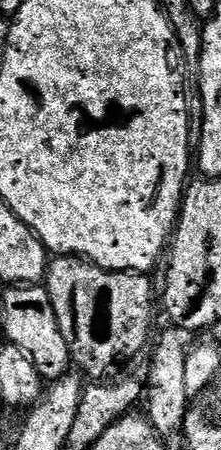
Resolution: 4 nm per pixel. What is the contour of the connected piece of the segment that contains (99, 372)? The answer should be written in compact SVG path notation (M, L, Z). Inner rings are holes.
M58 255L49 262L44 278L44 287L52 299L52 311L56 311L56 323L60 323L60 331L64 335L64 343L68 343L71 362L73 362L77 368L79 365L79 367L90 376L89 380L91 382L102 383L107 379L113 378L115 376L113 373L116 372L129 357L136 356L137 353L145 347L146 340L150 337L150 324L154 321L154 301L156 305L156 293L154 297L154 289L150 286L150 279L149 276L140 273L112 273L109 269L101 269L98 265L81 257L63 257Z

